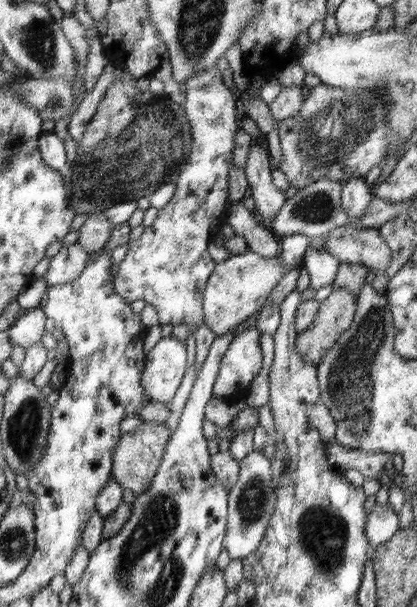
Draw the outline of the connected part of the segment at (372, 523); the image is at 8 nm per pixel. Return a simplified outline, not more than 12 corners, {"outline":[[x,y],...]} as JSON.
{"outline":[[374,504],[365,523],[371,549],[399,530],[391,504]]}

